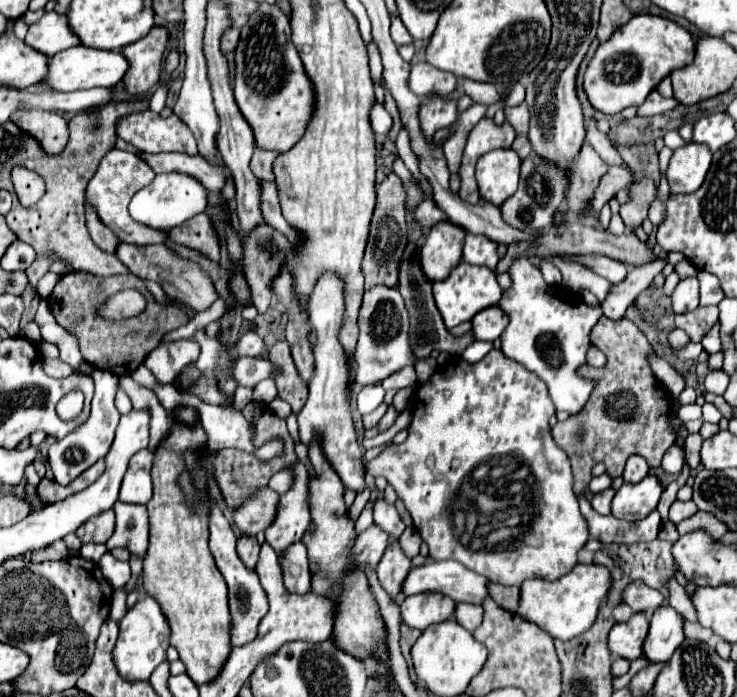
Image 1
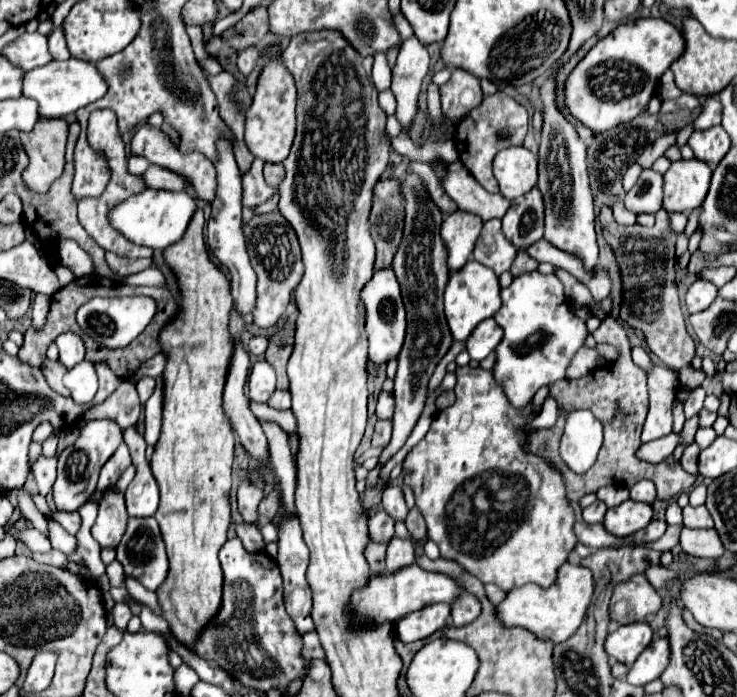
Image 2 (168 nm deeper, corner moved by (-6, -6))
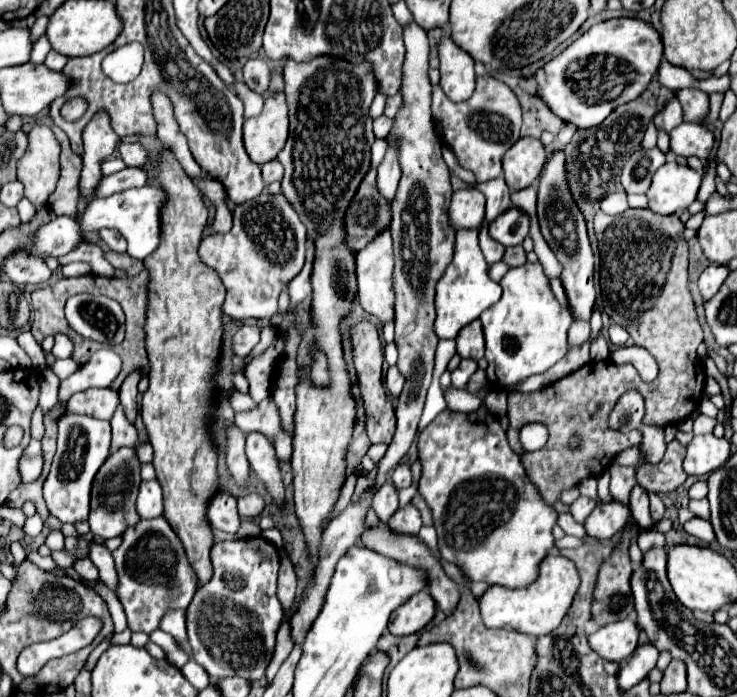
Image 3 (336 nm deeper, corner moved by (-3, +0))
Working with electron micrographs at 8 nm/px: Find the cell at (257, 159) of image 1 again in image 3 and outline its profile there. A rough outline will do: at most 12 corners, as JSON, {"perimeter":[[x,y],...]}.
{"perimeter":[[278,160],[262,166],[266,184],[280,180],[284,166]]}

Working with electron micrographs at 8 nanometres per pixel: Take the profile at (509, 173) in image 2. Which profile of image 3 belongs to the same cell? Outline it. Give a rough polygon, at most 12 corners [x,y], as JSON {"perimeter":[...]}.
{"perimeter":[[520,138],[502,158],[512,192],[528,188],[548,156],[538,138]]}

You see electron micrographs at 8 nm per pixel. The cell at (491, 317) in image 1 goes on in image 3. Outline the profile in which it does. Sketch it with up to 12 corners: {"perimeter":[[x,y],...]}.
{"perimeter":[[478,320],[460,330],[456,352],[462,358],[484,356],[484,334]]}

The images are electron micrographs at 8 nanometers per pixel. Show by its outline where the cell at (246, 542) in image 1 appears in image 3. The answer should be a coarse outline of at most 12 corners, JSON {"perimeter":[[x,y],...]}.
{"perimeter":[[218,490],[208,502],[212,528],[234,534],[240,528],[236,498]]}

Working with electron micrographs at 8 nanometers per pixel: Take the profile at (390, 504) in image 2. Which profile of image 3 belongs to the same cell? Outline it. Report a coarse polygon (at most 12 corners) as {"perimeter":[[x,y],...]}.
{"perimeter":[[408,464],[396,466],[392,482],[396,490],[412,484]]}

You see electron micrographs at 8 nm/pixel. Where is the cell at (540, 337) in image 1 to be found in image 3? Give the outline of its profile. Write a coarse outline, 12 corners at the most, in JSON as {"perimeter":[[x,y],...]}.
{"perimeter":[[540,262],[510,268],[480,316],[488,382],[564,358],[572,316]]}

